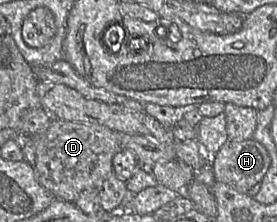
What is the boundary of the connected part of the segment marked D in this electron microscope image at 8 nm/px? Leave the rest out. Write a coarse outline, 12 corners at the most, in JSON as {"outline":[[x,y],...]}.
{"outline":[[51,118],[31,137],[36,179],[74,203],[99,189],[119,133]]}

